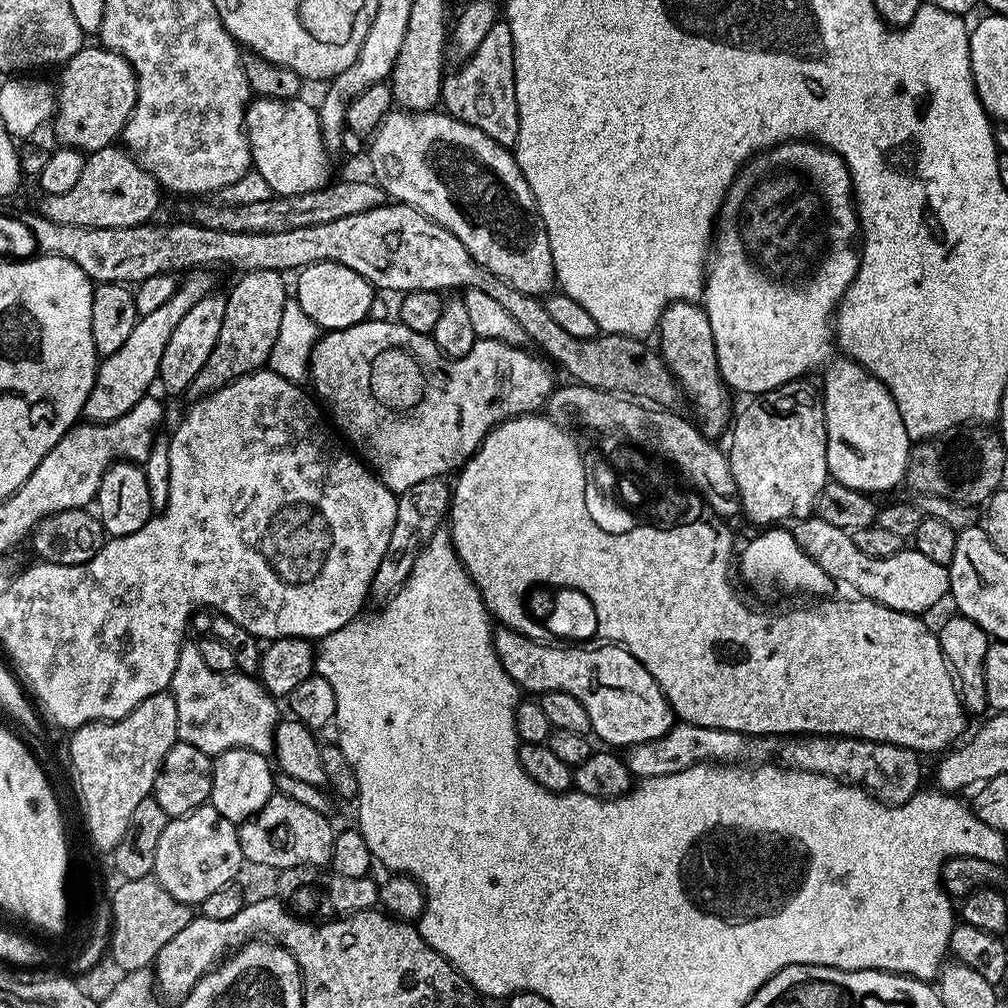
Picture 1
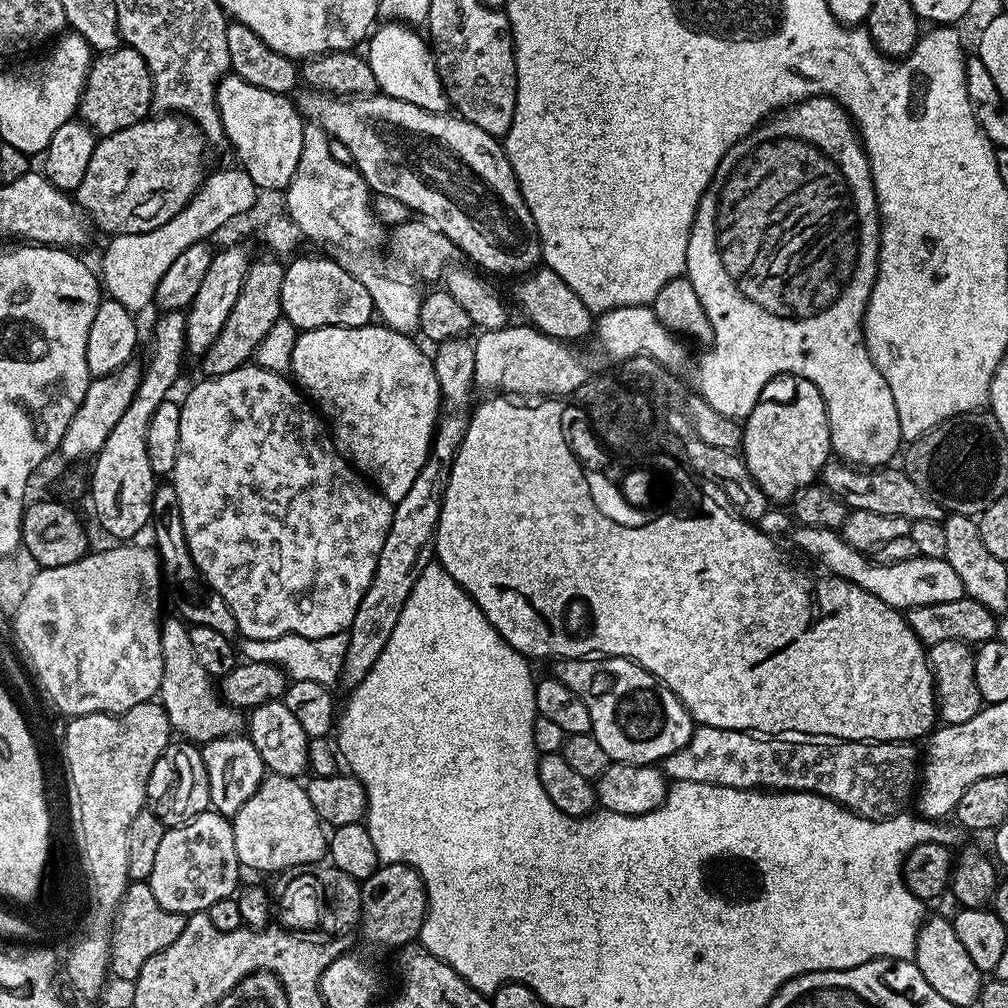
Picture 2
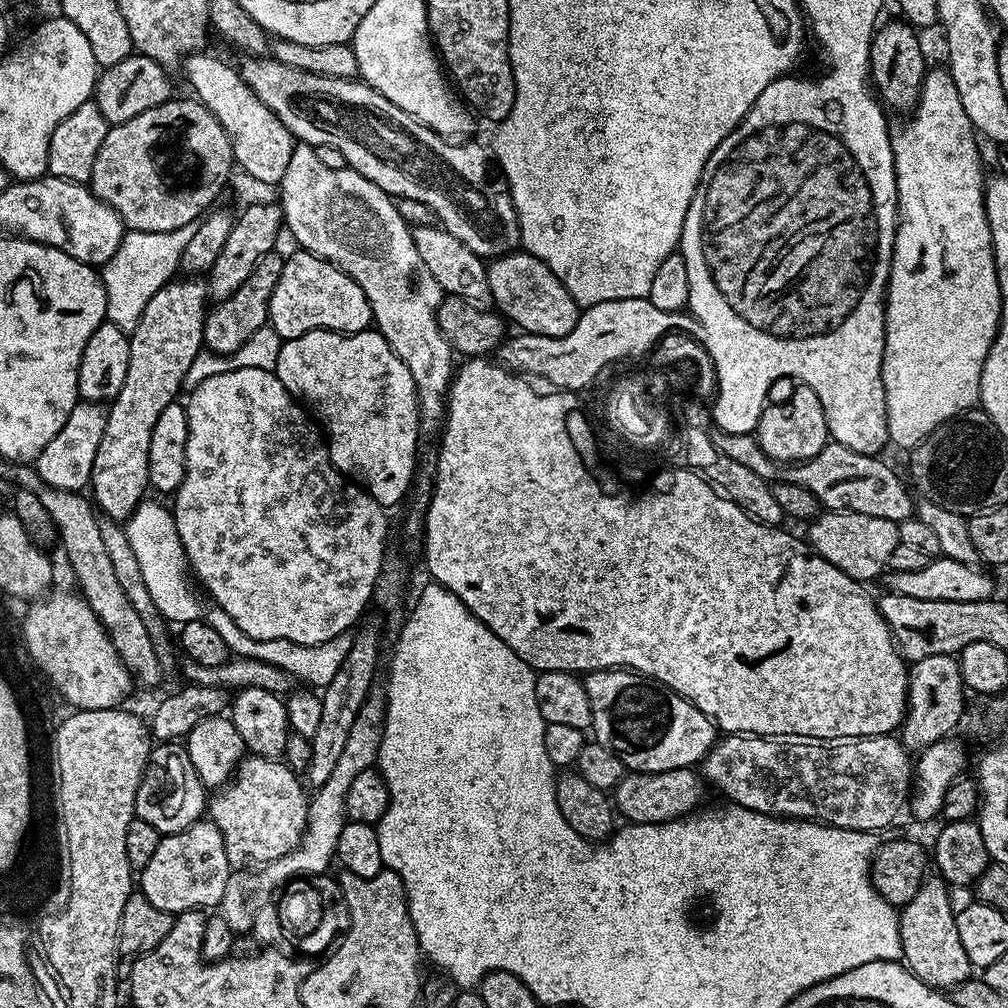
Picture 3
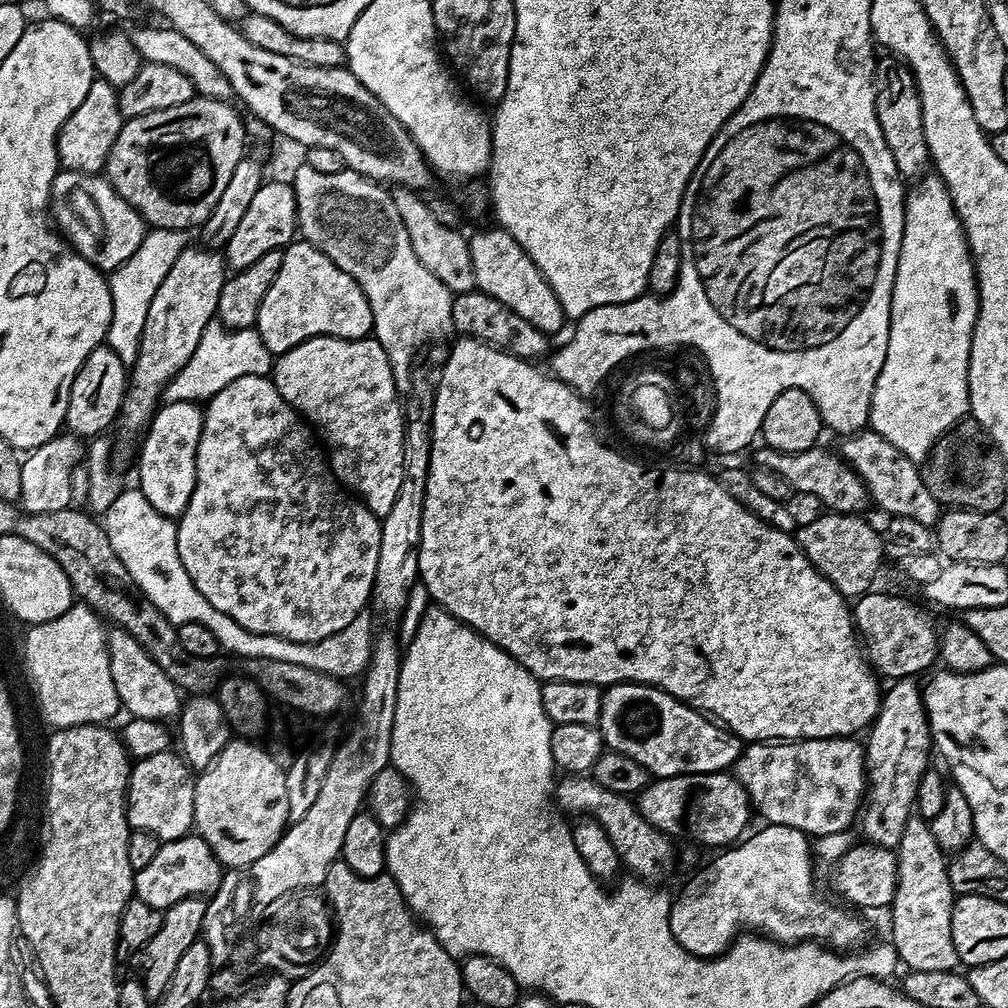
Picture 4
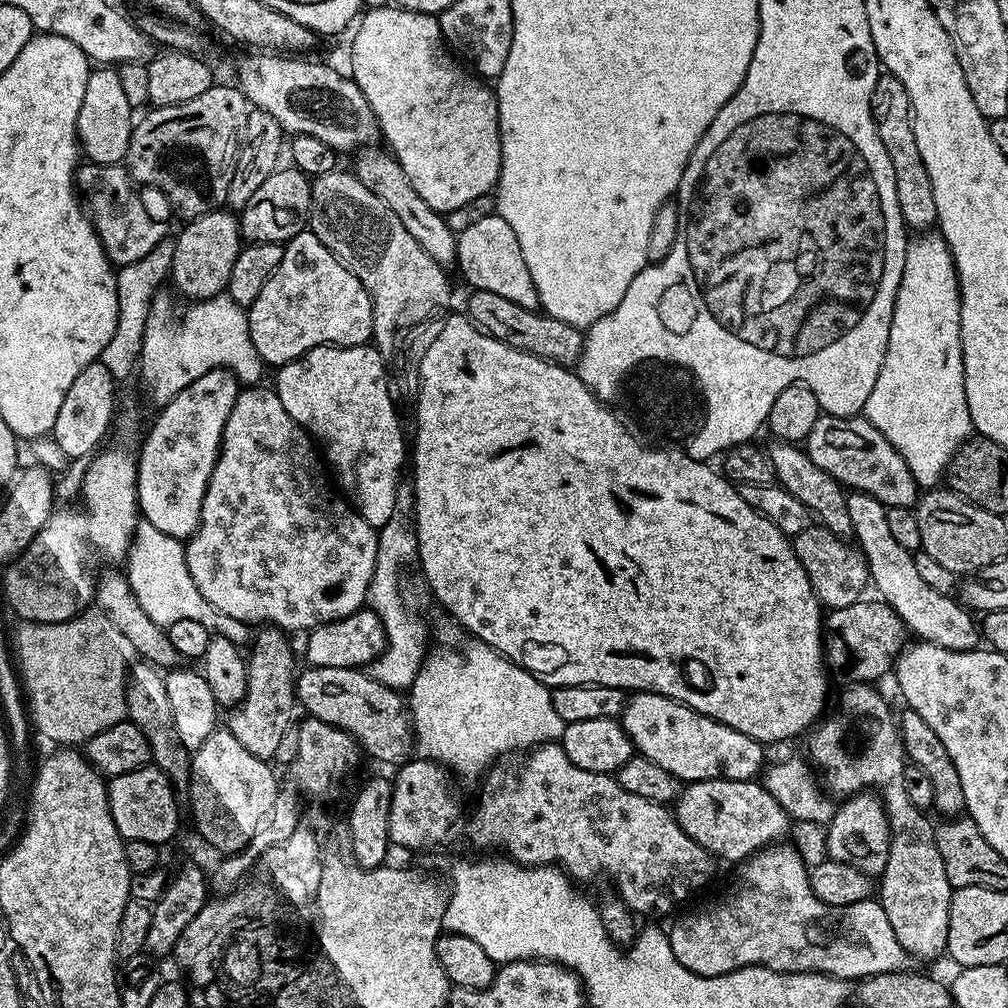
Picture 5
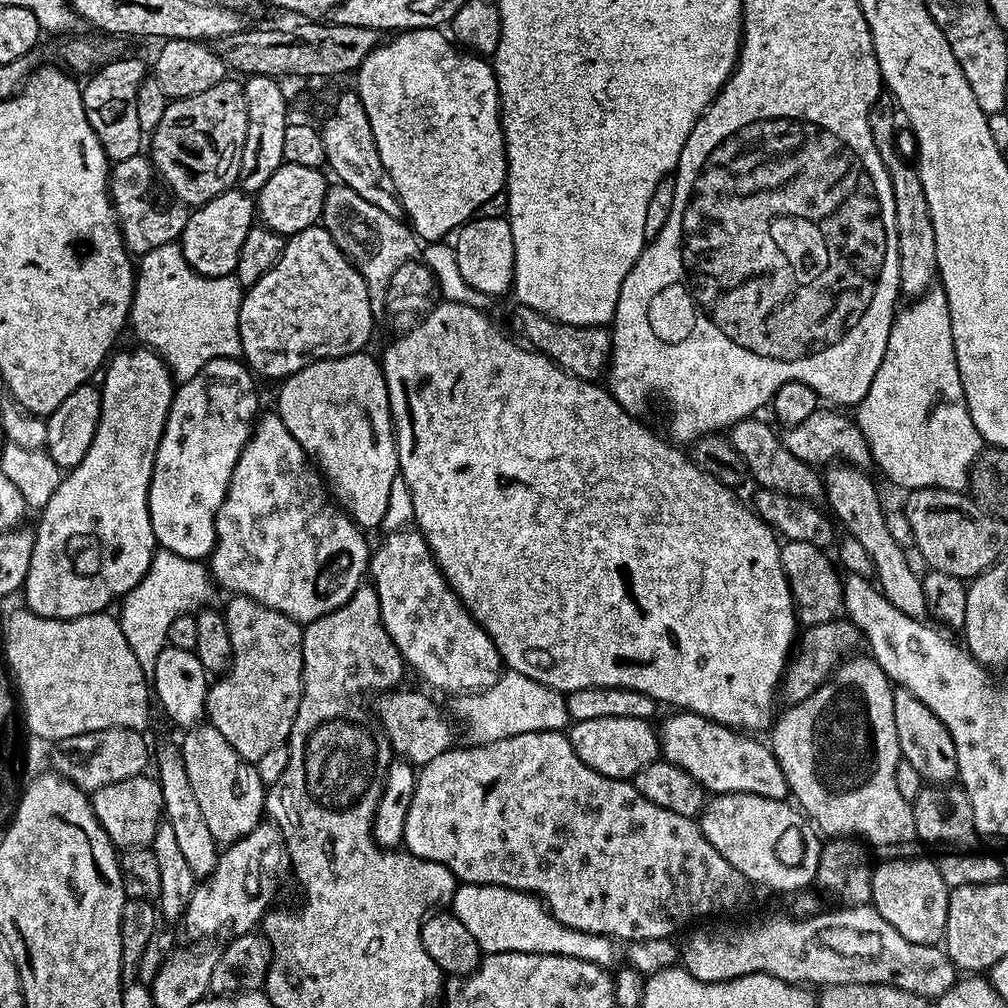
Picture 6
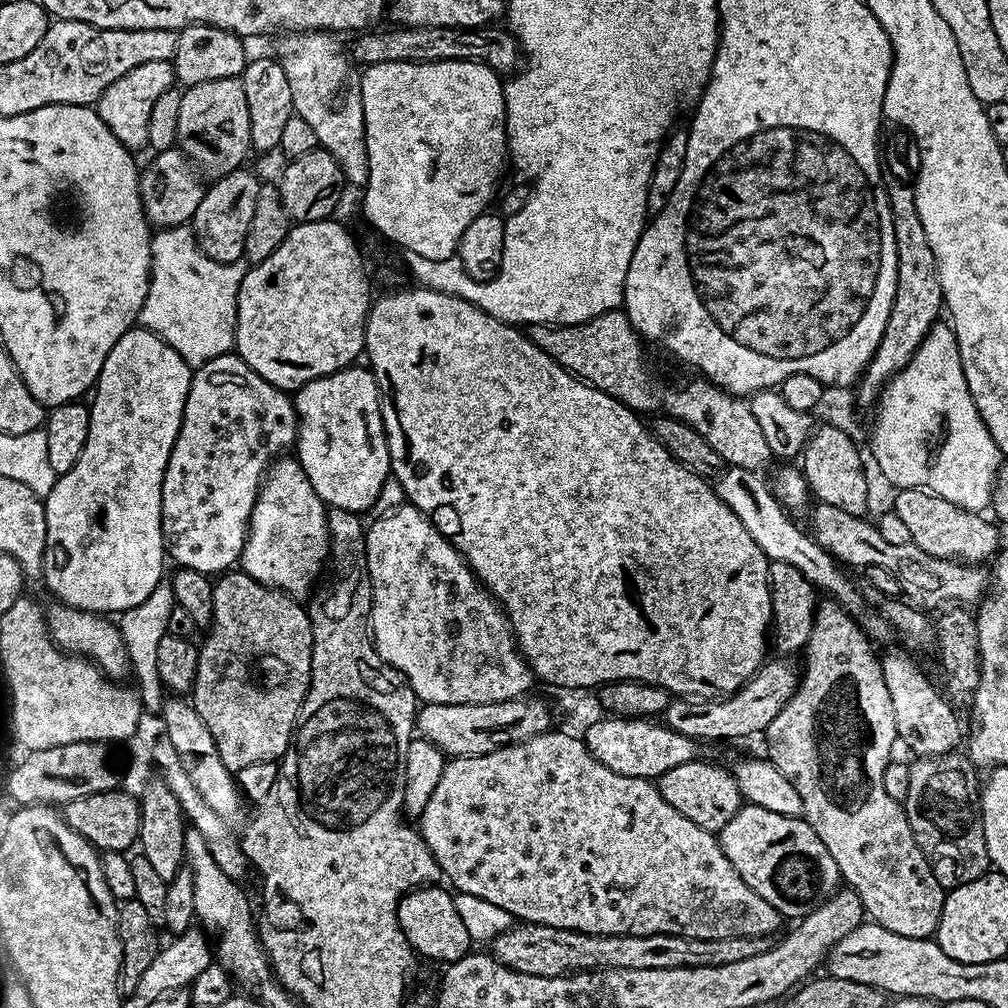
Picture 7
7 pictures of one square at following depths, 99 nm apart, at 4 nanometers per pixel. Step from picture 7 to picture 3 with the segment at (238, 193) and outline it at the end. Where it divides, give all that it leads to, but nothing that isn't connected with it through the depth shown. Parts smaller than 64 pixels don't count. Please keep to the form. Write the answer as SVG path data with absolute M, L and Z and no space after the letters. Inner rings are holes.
M173 278L166 286L162 286L162 290L158 290L158 294L154 294L154 298L150 298L150 302L146 302L142 318L129 335L130 366L126 366L126 382L122 382L122 390L118 390L107 409L106 430L102 430L102 442L98 442L98 450L94 454L94 470L90 481L90 496L95 507L110 519L127 521L132 511L145 499L147 492L144 491L149 491L150 438L154 434L154 426L158 426L162 410L173 404L179 397L176 395L182 392L190 362L194 362L204 348L204 317L209 304L208 286L203 279Z

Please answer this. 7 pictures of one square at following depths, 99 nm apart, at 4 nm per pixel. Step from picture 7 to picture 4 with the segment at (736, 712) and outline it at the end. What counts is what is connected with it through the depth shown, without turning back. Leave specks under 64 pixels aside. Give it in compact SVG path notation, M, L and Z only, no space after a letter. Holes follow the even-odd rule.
M879 590L864 593L851 605L852 623L862 641L866 659L881 677L889 676L892 682L916 678L919 672L927 673L933 667L931 664L937 663L941 633L938 628L936 632L935 622L928 617L929 609L924 608L892 592Z

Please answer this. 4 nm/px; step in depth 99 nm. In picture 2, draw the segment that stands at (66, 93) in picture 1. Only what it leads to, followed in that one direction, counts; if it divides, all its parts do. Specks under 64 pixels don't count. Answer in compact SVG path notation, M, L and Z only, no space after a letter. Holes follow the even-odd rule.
M121 46L112 52L101 52L93 59L80 95L78 116L97 137L103 138L118 130L126 130L126 126L134 126L153 108L152 75L138 50Z

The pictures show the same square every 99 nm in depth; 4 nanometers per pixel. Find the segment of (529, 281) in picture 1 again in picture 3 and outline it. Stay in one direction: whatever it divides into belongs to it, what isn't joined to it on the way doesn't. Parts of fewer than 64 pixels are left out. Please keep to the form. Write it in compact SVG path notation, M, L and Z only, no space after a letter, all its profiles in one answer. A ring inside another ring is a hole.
M244 58L241 61L238 71L246 86L254 90L256 97L292 131L297 141L313 146L334 146L345 158L347 167L374 182L374 186L389 196L414 199L430 206L437 215L439 227L454 234L462 246L470 246L470 250L482 258L505 256L507 252L517 251L521 247L520 223L508 193L508 184L493 153L485 145L484 149L480 144L453 142L440 136L359 78L326 78L322 74L294 70L294 66L286 66L271 58Z

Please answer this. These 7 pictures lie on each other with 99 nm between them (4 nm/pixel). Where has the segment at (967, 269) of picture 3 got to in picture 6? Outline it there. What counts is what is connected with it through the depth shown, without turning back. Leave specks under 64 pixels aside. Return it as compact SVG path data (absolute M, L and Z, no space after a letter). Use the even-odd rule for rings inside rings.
M939 286L929 288L909 304L912 304L909 308L901 307L893 319L882 366L878 366L878 374L874 374L866 398L855 405L854 419L870 446L875 467L880 467L898 487L903 490L945 488L951 492L964 492L968 486L968 471L982 450L982 441L980 431L970 418L962 378L958 374L950 330L950 306L944 289Z

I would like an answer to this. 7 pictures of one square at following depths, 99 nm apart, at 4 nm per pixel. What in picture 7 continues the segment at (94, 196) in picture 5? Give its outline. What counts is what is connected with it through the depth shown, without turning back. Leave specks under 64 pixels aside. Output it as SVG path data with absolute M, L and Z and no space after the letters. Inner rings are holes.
M176 146L164 152L157 152L151 158L153 160L148 165L143 165L140 174L140 197L144 216L149 225L156 230L187 225L194 218L204 197L206 184L201 173Z

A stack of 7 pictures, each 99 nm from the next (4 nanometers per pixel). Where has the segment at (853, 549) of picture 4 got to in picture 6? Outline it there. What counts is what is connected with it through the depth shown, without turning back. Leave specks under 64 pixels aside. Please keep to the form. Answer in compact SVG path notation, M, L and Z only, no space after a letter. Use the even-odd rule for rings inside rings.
M784 540L780 545L782 570L788 579L792 599L796 602L797 621L810 628L837 619L844 607L844 582L833 557L831 560L828 554L810 542Z

